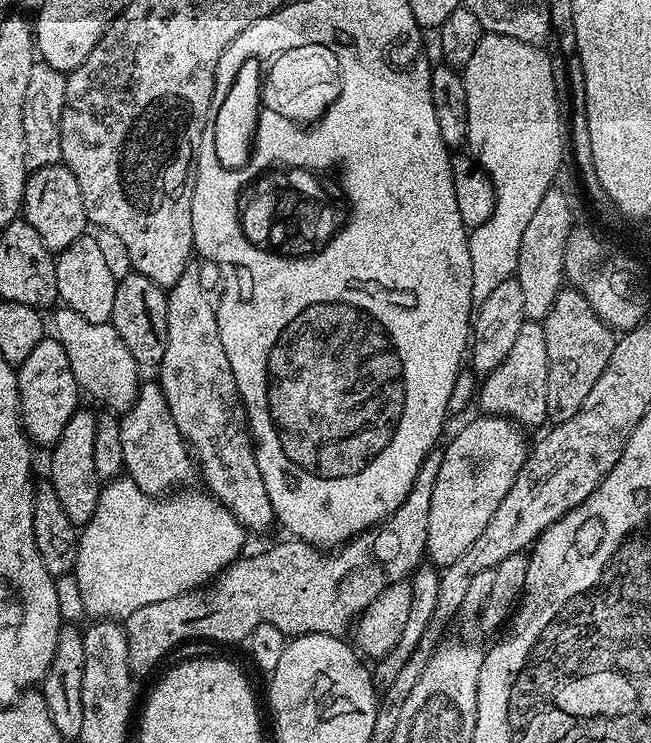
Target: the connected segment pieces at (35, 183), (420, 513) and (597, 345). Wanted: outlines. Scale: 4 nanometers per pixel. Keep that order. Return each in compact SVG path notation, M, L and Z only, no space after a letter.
M62 162L42 166L29 171L28 181L24 187L23 219L38 230L38 238L46 242L52 253L59 254L70 242L85 235L89 227L88 215L82 202L82 190L78 190L78 178Z
M443 451L429 452L416 475L416 481L412 483L410 494L406 494L406 502L402 502L402 506L398 506L398 510L394 510L394 514L390 514L381 524L361 532L335 550L321 550L305 540L284 538L281 544L276 544L257 556L245 555L233 560L215 577L211 585L213 588L205 596L181 594L166 602L150 602L150 606L134 610L134 614L126 618L128 661L133 673L137 677L146 675L171 648L176 648L187 640L217 640L220 644L236 644L240 640L241 643L247 641L249 634L260 624L276 626L286 638L309 635L313 631L312 624L324 624L323 631L329 636L347 637L354 621L370 604L391 584L408 580L425 559L430 530L430 498L434 494L438 466L442 466L443 457Z
M571 286L561 287L554 306L550 306L550 314L546 314L542 323L548 359L548 420L557 425L578 414L578 406L586 402L586 394L590 394L602 370L606 370L617 337L583 294Z

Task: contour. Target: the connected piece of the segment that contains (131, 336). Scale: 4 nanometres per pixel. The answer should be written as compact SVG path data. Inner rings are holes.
M133 271L126 278L117 280L114 290L114 310L111 326L118 330L122 342L126 342L126 350L134 354L136 363L141 366L159 366L166 354L166 310L168 297L165 289L159 288L150 278L140 272Z

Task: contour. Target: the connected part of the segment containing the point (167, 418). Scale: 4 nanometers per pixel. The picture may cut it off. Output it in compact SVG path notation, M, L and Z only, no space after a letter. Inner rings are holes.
M141 383L134 406L123 413L120 429L127 479L135 482L148 496L160 498L179 489L179 484L194 472L194 457L178 426L174 426L174 418L159 383Z

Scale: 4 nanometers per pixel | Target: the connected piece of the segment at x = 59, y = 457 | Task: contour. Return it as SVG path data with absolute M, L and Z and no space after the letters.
M81 406L66 422L66 430L62 430L62 438L51 445L52 461L48 464L48 476L54 494L58 494L58 502L62 502L62 510L66 510L66 518L77 526L83 526L94 518L94 506L98 506L102 481L94 470L94 432L96 430L97 413L87 412Z

